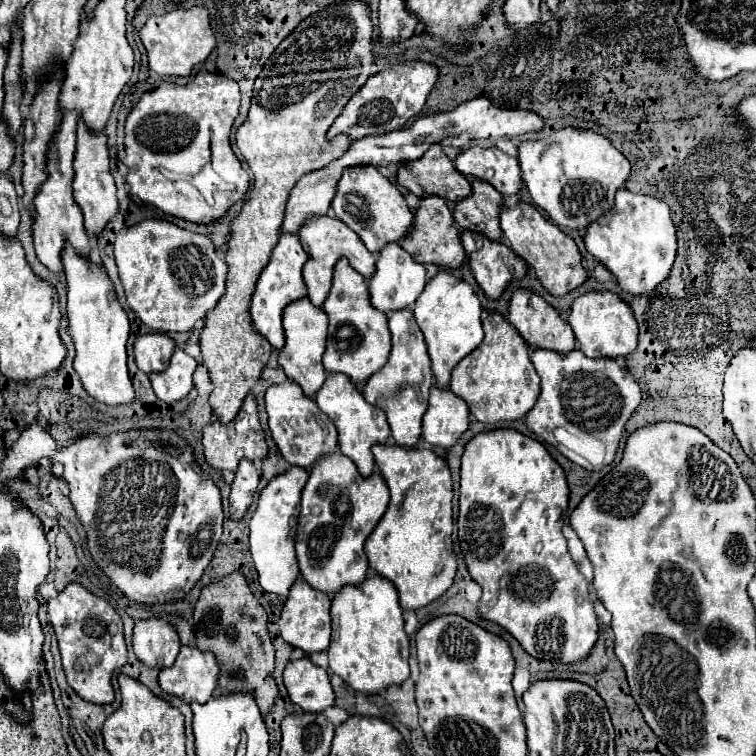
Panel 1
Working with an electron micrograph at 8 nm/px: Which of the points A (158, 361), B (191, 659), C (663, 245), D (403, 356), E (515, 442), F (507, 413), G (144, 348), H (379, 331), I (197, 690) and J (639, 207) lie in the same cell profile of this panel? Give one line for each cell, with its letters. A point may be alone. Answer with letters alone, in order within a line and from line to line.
A G
B I
C J
D
E
F
H

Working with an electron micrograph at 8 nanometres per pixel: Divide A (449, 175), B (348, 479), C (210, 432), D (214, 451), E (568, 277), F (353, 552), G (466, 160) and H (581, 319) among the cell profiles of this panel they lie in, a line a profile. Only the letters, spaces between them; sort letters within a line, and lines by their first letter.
A
B F
C D
E
G
H

